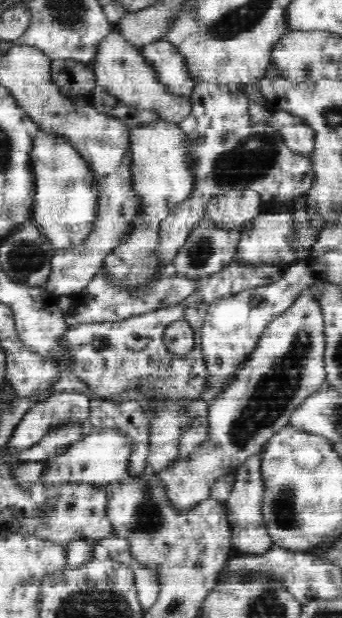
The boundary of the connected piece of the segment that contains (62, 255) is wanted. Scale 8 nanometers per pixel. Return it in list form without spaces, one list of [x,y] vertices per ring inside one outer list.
[[[131,155],[123,157],[115,175],[99,175],[92,171],[98,187],[98,203],[94,229],[89,241],[81,249],[58,250],[53,257],[53,273],[45,283],[45,288],[56,296],[68,295],[83,289],[89,280],[103,267],[105,259],[113,251],[125,245],[137,231],[141,219],[145,219],[145,197],[136,189],[132,172]]]

